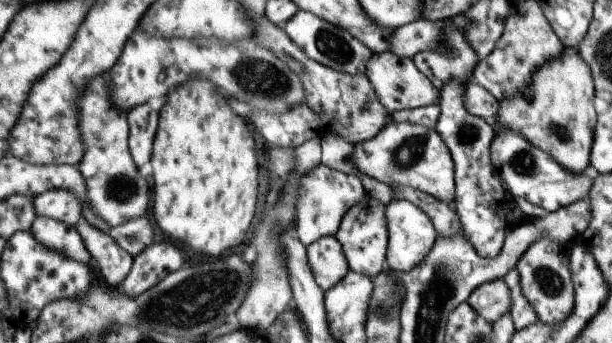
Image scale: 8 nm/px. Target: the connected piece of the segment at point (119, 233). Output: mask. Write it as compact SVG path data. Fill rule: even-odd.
M137 217L106 232L127 254L134 257L152 244L153 228L147 217Z

